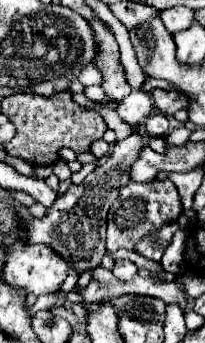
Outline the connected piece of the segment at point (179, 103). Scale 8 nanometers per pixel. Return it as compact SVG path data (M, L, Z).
M156 88L156 90L152 90L150 96L154 98L154 106L160 108L160 112L166 114L166 116L174 114L174 112L178 112L178 110L182 110L182 108L188 106L186 96L180 96L174 90L160 90L160 88Z

